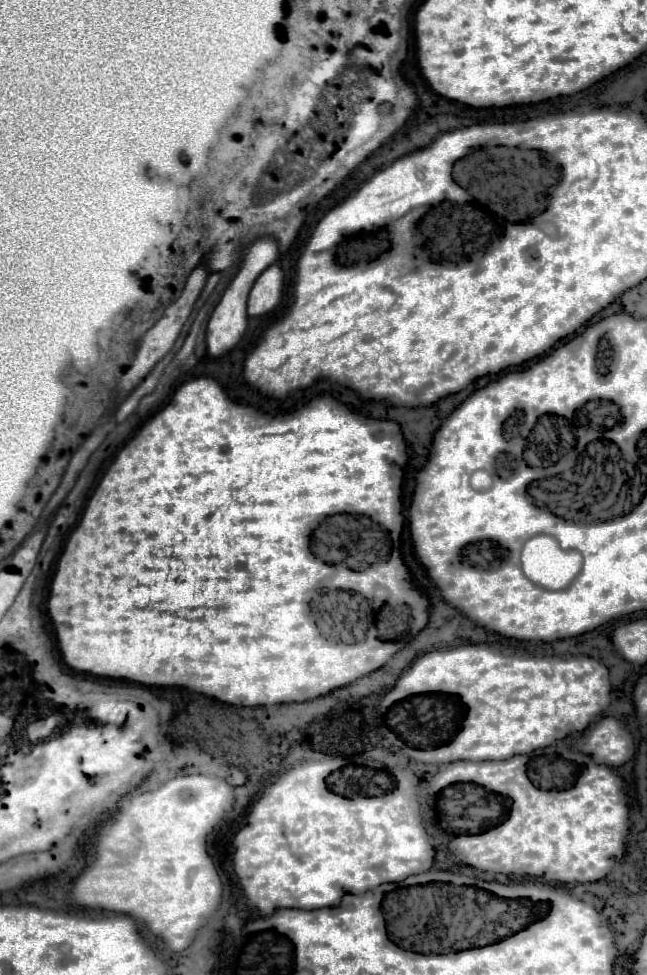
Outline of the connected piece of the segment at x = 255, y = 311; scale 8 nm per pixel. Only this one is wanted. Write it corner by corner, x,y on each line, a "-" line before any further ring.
276,264
268,266
268,270
264,270
260,278
256,278
248,294
248,316
262,316
280,302
282,278
282,270

